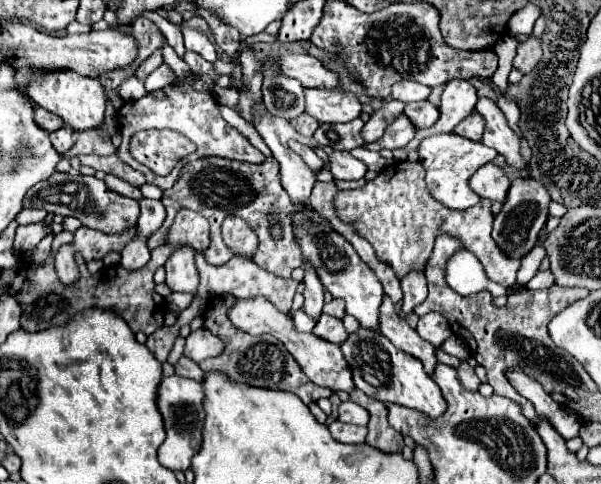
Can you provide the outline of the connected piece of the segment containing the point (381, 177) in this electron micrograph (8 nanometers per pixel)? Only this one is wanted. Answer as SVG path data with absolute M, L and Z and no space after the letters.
M397 161L377 173L375 179L367 181L365 187L353 191L339 191L333 199L333 207L337 217L343 223L349 223L355 233L367 239L375 255L389 263L397 277L401 279L405 273L413 269L425 269L425 261L433 251L435 239L443 233L450 234L461 241L465 249L471 249L475 257L481 261L487 277L503 287L511 289L517 279L517 271L521 261L507 257L492 238L493 220L491 203L481 199L473 209L453 211L441 205L425 185L425 169L419 161Z

